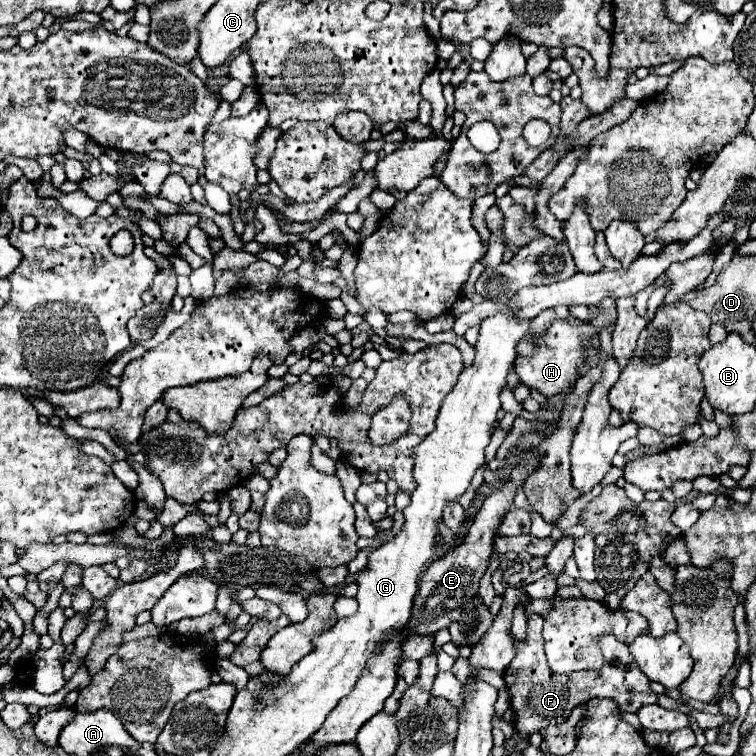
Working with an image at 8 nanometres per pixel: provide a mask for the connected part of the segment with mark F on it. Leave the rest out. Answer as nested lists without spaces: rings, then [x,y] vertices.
[[[543,616],[529,618],[527,640],[515,646],[517,656],[505,670],[505,684],[511,692],[511,708],[517,714],[515,730],[533,734],[549,724],[561,724],[567,720],[567,716],[577,704],[585,704],[591,698],[611,698],[619,704],[623,712],[635,712],[641,706],[657,704],[657,694],[651,692],[649,679],[629,654],[627,644],[619,642],[613,634],[601,634],[597,638],[597,644],[605,656],[605,664],[599,670],[581,670],[571,674],[551,672],[543,652],[543,622]]]

